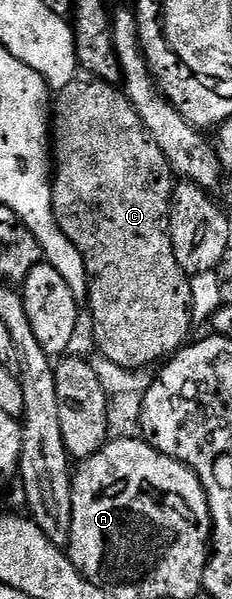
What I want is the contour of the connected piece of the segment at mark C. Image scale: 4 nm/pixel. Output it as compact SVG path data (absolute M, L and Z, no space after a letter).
M75 76L72 84L57 91L52 102L52 208L54 218L58 221L58 226L64 232L64 236L68 236L68 240L72 240L72 244L86 262L86 277L89 279L90 318L94 321L94 338L98 341L97 353L112 360L112 363L118 364L122 369L145 370L153 367L153 362L157 358L169 359L188 342L186 333L192 328L191 300L188 297L190 278L178 265L168 229L170 204L174 200L175 185L176 175L170 169L164 152L160 152L160 148L151 140L146 125L134 111L126 94L122 93L117 85L106 82L103 78Z

